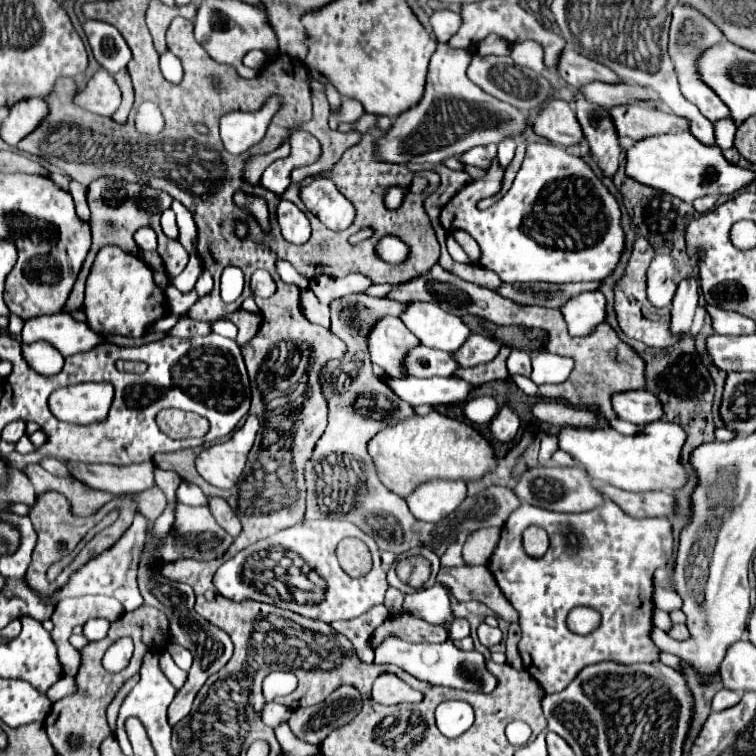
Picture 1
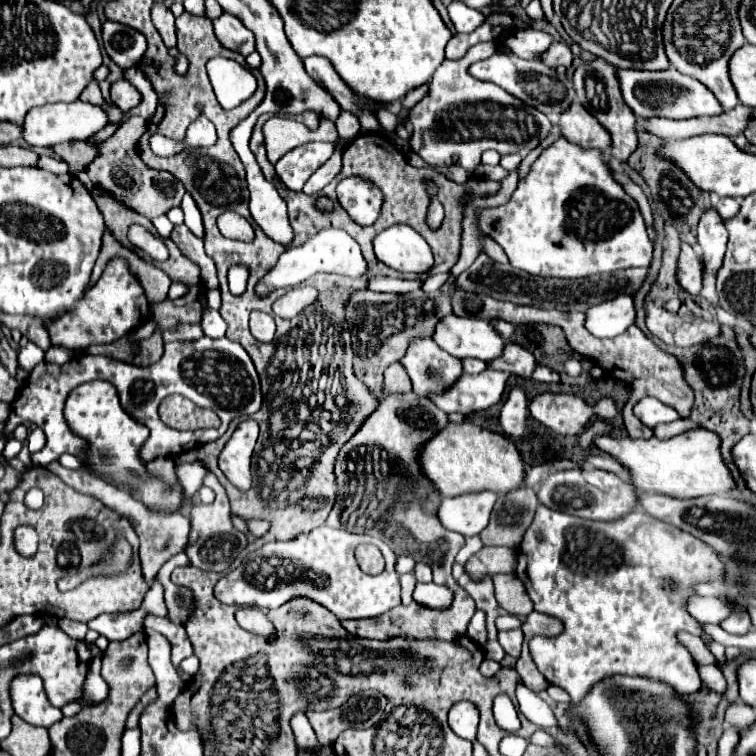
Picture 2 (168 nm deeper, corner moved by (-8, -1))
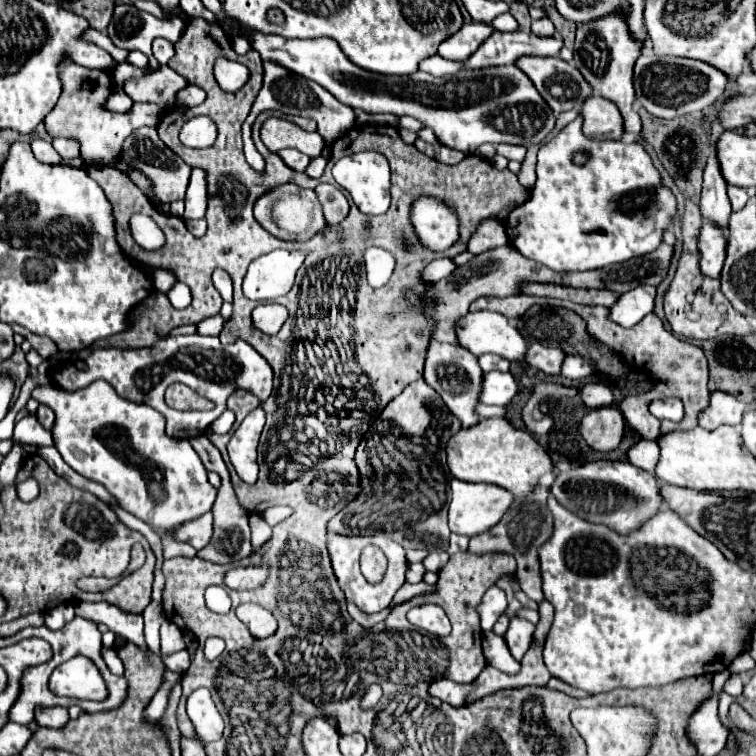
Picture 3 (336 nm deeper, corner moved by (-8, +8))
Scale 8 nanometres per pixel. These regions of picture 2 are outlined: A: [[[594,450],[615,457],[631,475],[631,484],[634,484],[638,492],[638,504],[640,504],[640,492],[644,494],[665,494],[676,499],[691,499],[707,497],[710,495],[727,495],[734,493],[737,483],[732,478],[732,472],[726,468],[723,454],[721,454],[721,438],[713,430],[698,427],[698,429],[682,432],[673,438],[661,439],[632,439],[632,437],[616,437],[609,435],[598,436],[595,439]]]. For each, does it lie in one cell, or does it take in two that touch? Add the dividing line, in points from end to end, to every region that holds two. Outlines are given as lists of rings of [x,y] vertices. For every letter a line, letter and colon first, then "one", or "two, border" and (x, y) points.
A: one

